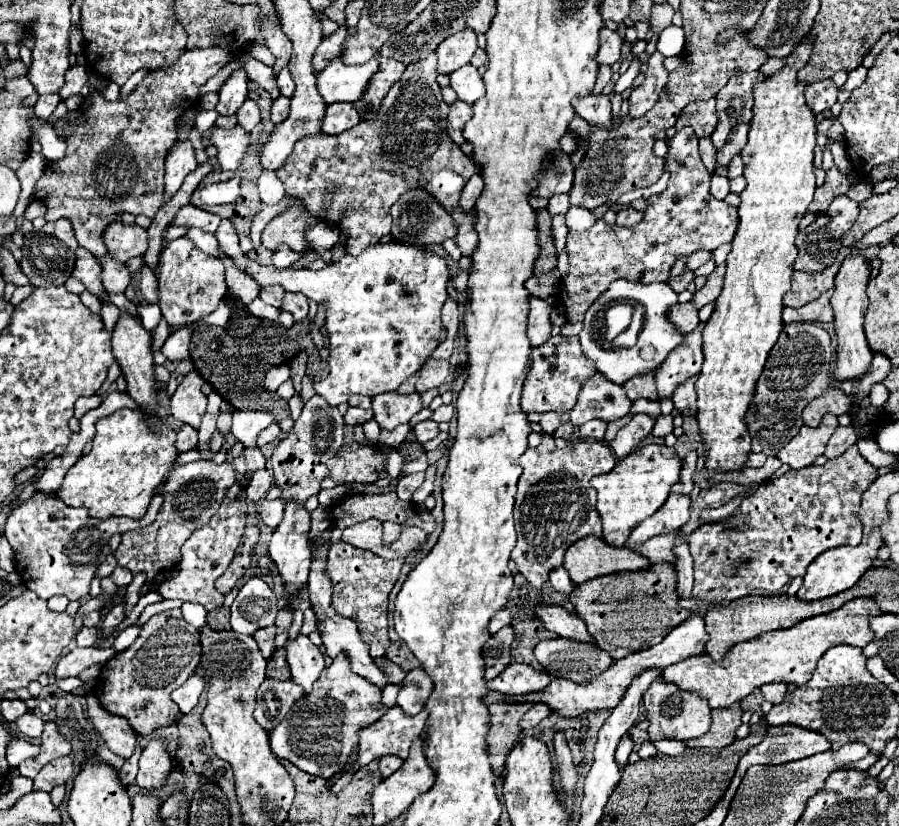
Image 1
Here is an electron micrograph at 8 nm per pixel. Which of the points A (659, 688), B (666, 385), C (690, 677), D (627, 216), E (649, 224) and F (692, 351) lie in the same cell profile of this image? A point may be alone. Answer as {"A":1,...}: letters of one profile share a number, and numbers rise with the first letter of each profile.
{"A":1,"B":2,"C":3,"D":4,"E":5,"F":2}

